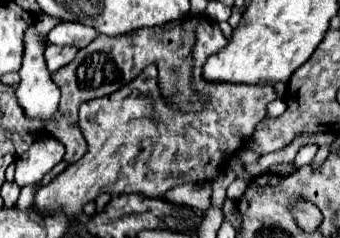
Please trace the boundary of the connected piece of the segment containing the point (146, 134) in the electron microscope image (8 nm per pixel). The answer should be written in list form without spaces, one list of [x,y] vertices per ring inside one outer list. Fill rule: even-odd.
[[[198,16],[190,86],[196,94],[208,96],[198,112],[184,112],[178,106],[172,110],[154,110],[154,100],[162,98],[156,64],[146,66],[138,78],[114,94],[82,104],[80,128],[88,142],[88,150],[76,164],[70,164],[50,184],[36,192],[34,206],[44,210],[64,208],[68,218],[76,222],[82,216],[82,206],[104,192],[140,192],[160,198],[174,186],[186,182],[216,180],[224,168],[228,168],[232,154],[248,144],[256,124],[266,116],[266,106],[276,100],[276,90],[272,86],[204,84],[202,64],[206,62],[206,56],[220,50],[224,42],[226,38],[216,20]]]

